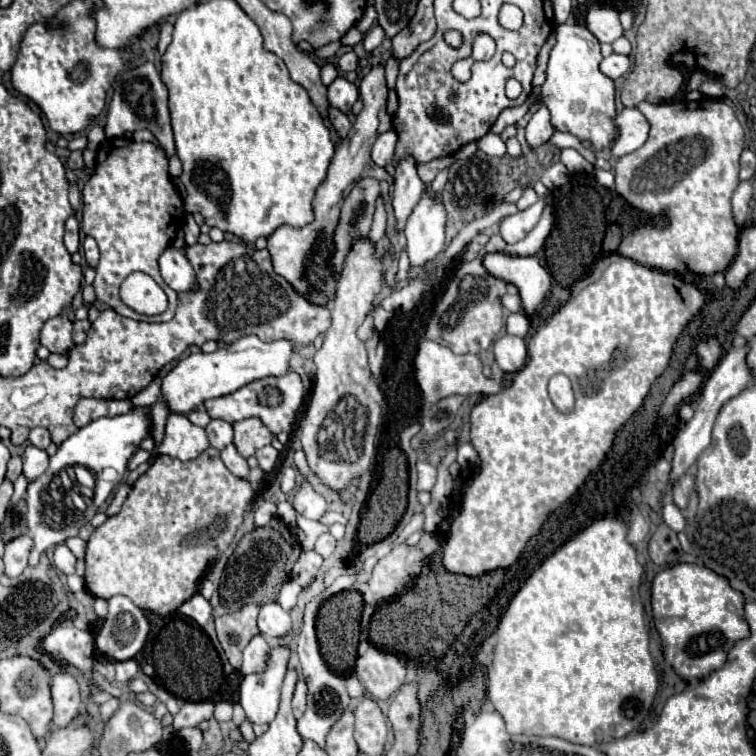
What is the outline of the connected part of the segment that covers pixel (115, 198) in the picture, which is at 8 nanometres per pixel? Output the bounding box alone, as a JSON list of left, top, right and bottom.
[82,137,184,323]

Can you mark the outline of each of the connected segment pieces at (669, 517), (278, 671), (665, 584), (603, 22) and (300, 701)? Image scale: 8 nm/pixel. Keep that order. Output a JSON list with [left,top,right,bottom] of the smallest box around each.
[[662,489,686,531],[240,645,290,723],[652,563,750,681],[586,3,622,43],[292,681,306,717]]

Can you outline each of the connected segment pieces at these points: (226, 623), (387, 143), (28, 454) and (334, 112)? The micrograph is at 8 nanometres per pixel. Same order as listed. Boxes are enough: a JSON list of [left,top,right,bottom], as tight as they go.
[[216,605,260,669],[372,131,398,167],[22,443,48,481],[330,109,352,137]]

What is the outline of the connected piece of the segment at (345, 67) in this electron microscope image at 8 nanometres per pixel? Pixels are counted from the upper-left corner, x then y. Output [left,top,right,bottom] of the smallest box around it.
[338,51,358,73]

